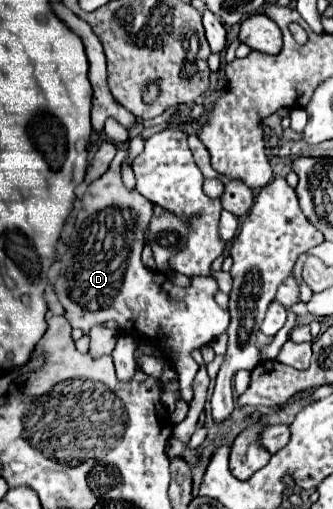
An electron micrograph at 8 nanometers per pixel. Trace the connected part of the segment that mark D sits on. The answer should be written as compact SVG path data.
M119 149L115 159L111 161L111 167L103 177L93 181L87 187L87 197L81 197L81 205L73 213L75 227L65 227L61 233L61 241L55 249L55 259L49 271L49 281L55 289L55 295L59 303L65 309L65 317L71 327L79 327L85 333L105 321L115 321L123 333L129 335L143 335L149 341L153 341L155 347L169 349L169 359L175 363L179 373L179 389L181 399L185 403L193 401L193 379L199 369L199 365L193 361L191 351L199 349L201 345L211 343L217 335L225 333L229 327L229 311L219 307L213 299L213 289L217 291L217 285L213 283L213 277L193 277L191 287L181 289L173 285L167 275L146 268L141 263L141 251L143 251L143 237L149 227L151 219L151 203L137 191L129 191L121 181L121 163L125 159L125 149Z

